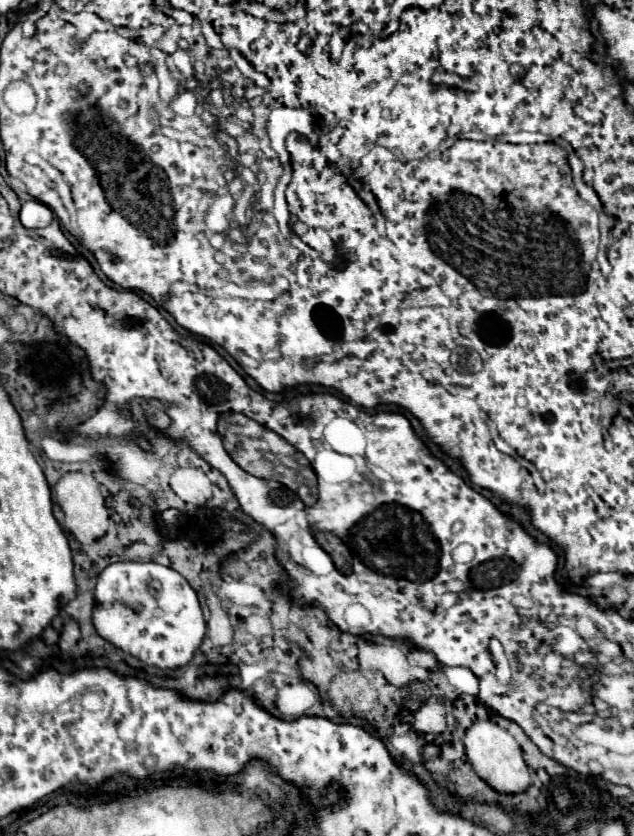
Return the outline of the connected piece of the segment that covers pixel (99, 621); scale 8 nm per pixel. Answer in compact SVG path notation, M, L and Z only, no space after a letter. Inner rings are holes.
M136 561L108 565L98 577L94 597L96 631L122 651L158 669L186 665L204 639L206 621L198 597L188 581L170 567Z

